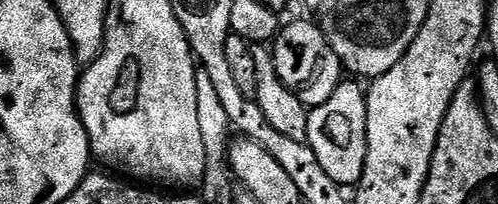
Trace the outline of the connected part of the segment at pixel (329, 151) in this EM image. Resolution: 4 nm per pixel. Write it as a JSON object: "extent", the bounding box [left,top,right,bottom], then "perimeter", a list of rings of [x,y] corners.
{"extent":[307,80,367,188],"perimeter":[[[355,80],[340,81],[333,96],[329,96],[325,104],[314,107],[307,116],[307,145],[313,148],[313,152],[317,152],[321,168],[325,168],[325,172],[333,176],[336,184],[344,188],[358,186],[361,172],[365,170],[367,96],[364,87],[358,84]]]}

